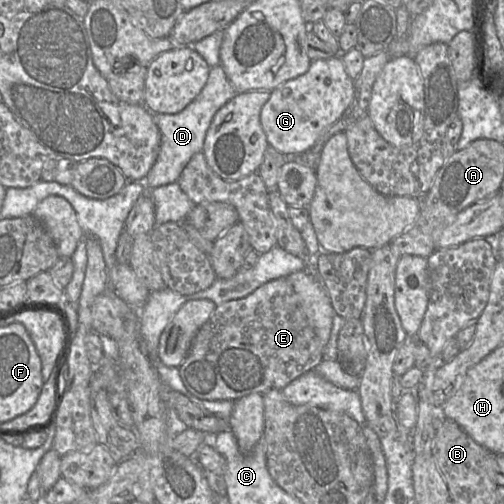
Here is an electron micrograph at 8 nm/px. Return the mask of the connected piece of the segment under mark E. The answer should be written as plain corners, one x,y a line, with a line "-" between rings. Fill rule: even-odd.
286,277
271,280
248,296
216,306
208,321
195,335
178,367
186,389
201,400
235,401
249,394
282,390
323,359
323,347
311,326
300,297

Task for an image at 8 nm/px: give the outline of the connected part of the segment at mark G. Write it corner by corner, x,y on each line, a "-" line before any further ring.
339,56
313,60
308,71
291,79
270,92
260,112
260,123
268,144
285,156
300,155
309,151
329,126
343,115
354,98
354,80
348,75

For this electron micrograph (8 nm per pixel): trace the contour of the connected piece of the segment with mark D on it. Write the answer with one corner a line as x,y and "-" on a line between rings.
218,65
210,69
205,86
182,111
177,114
153,114
154,122
160,132
160,145
156,161
144,180
147,189
178,181
190,159
196,153
202,152
205,136
215,113
236,94
222,66

